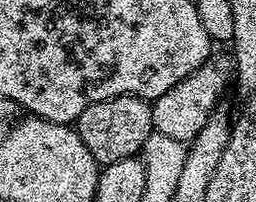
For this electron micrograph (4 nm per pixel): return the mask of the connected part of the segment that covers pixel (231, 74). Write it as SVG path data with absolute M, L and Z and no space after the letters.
M211 54L206 59L205 64L201 64L188 78L176 82L168 94L160 94L160 98L152 101L150 109L152 110L152 122L154 130L164 134L167 138L189 142L204 130L204 122L213 114L214 109L219 107L222 95L226 92L226 87L232 84L235 79L236 69L234 61L229 55L218 56Z

